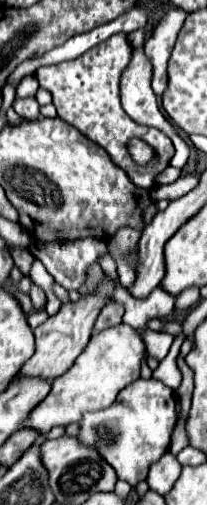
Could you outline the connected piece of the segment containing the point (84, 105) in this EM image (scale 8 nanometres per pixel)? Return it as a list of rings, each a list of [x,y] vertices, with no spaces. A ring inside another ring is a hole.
[[[119,33],[119,35],[111,35],[111,39],[107,39],[107,41],[91,47],[91,51],[83,53],[79,59],[41,67],[41,69],[37,69],[35,75],[39,79],[39,85],[53,95],[53,105],[57,109],[57,115],[65,123],[75,125],[89,141],[103,147],[109,153],[111,161],[127,173],[127,177],[131,179],[131,183],[135,183],[135,187],[151,189],[155,185],[155,181],[153,181],[155,175],[167,167],[175,149],[173,149],[171,139],[167,139],[167,135],[163,135],[163,133],[153,133],[153,135],[141,133],[141,125],[137,125],[121,107],[117,79],[121,77],[123,69],[127,67],[129,59],[131,59],[131,51],[133,49],[127,41],[127,35]],[[135,137],[143,139],[147,145],[151,145],[151,149],[155,153],[147,165],[139,165],[129,157],[127,143],[129,143],[129,139],[135,139]]]

